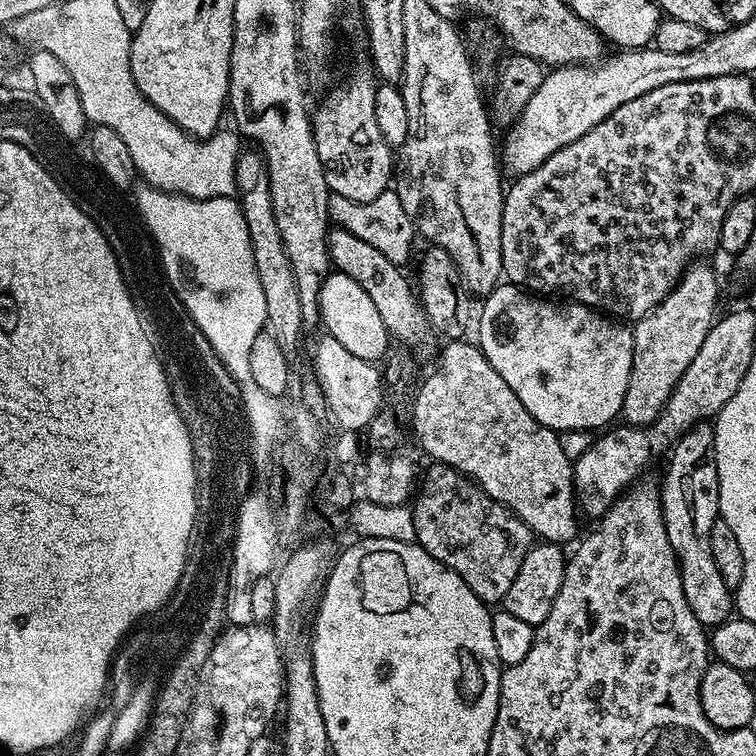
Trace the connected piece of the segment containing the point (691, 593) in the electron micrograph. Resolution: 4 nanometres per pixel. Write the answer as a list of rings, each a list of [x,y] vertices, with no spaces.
[[[708,422],[696,424],[672,445],[667,460],[668,469],[660,484],[660,509],[666,522],[666,538],[674,546],[680,567],[682,594],[686,594],[686,602],[690,602],[690,610],[694,610],[700,624],[723,624],[733,615],[734,596],[722,582],[710,550],[710,530],[720,515],[715,427]]]

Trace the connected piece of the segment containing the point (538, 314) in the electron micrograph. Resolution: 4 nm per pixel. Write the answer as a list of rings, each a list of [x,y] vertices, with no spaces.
[[[507,282],[496,285],[493,292],[483,297],[478,308],[480,340],[478,347],[485,358],[502,374],[506,386],[518,394],[518,402],[558,434],[603,429],[612,419],[621,415],[620,407],[626,398],[632,365],[632,328],[595,308],[575,302],[551,304],[551,299],[541,298],[523,287]]]

